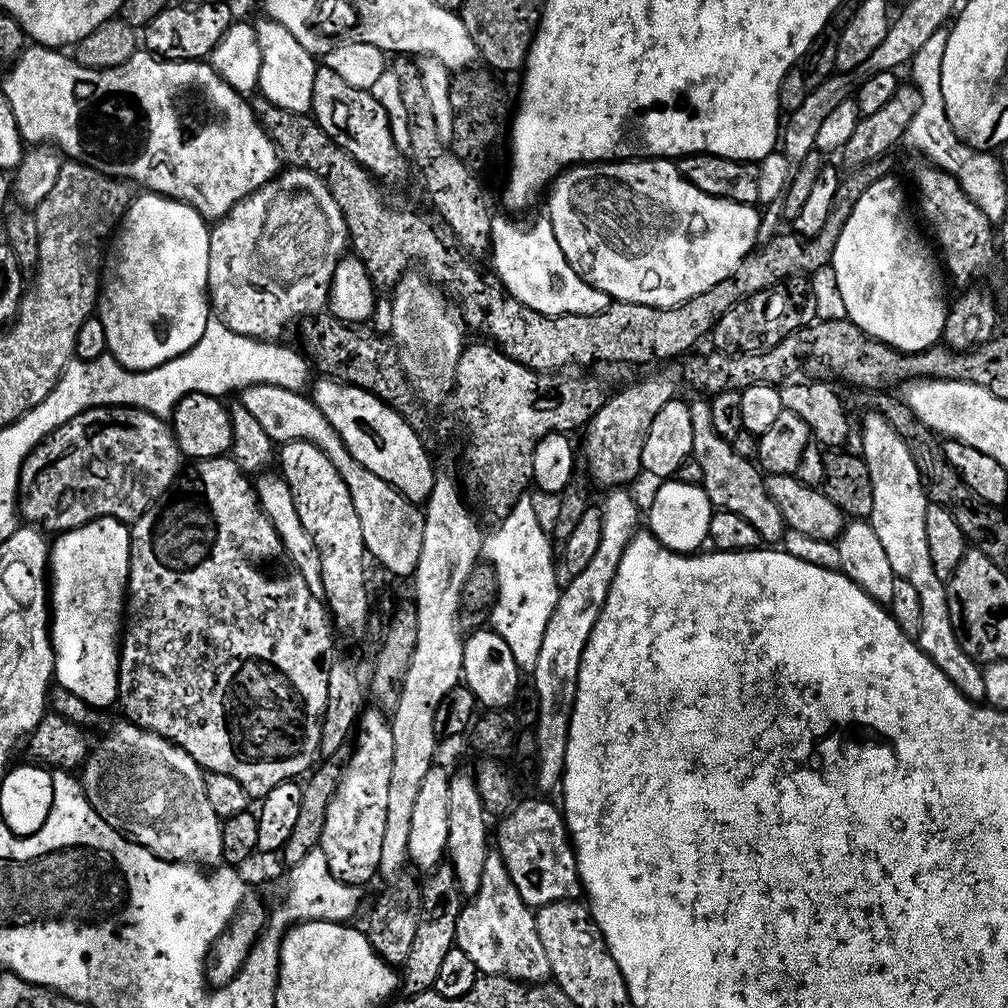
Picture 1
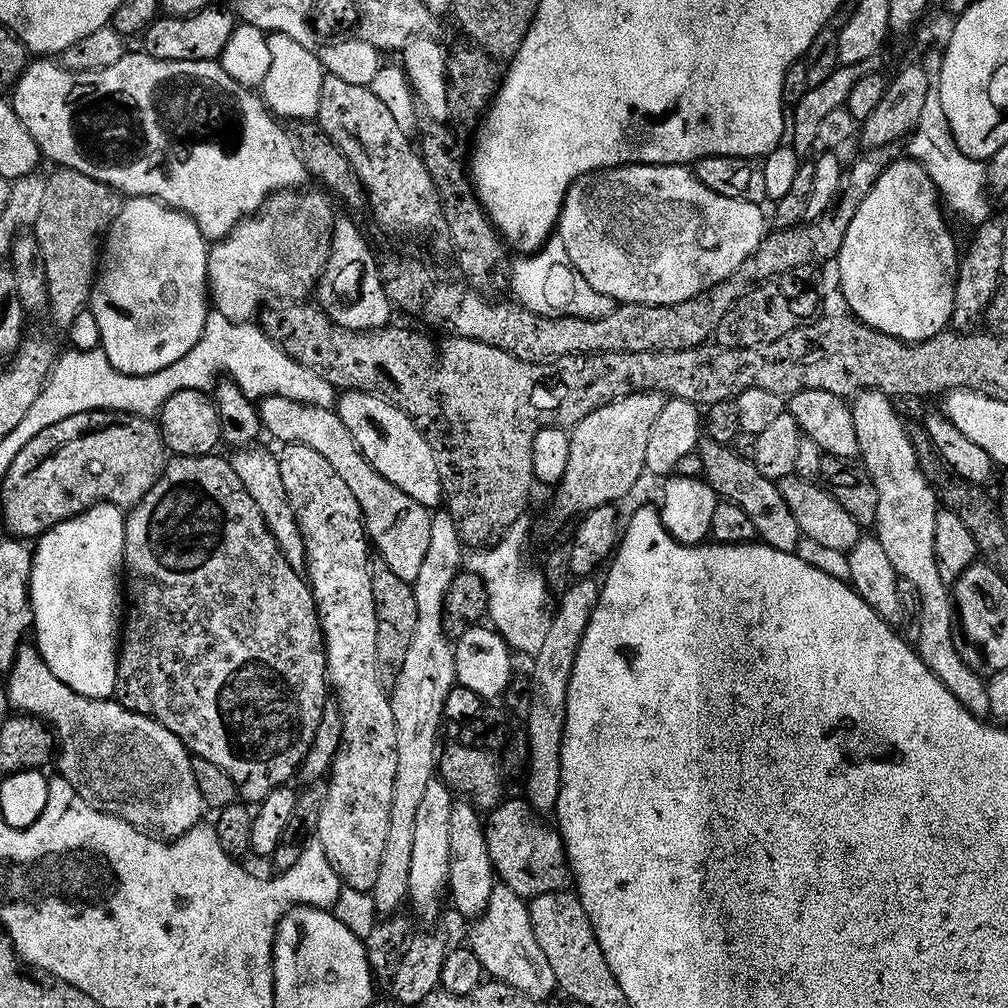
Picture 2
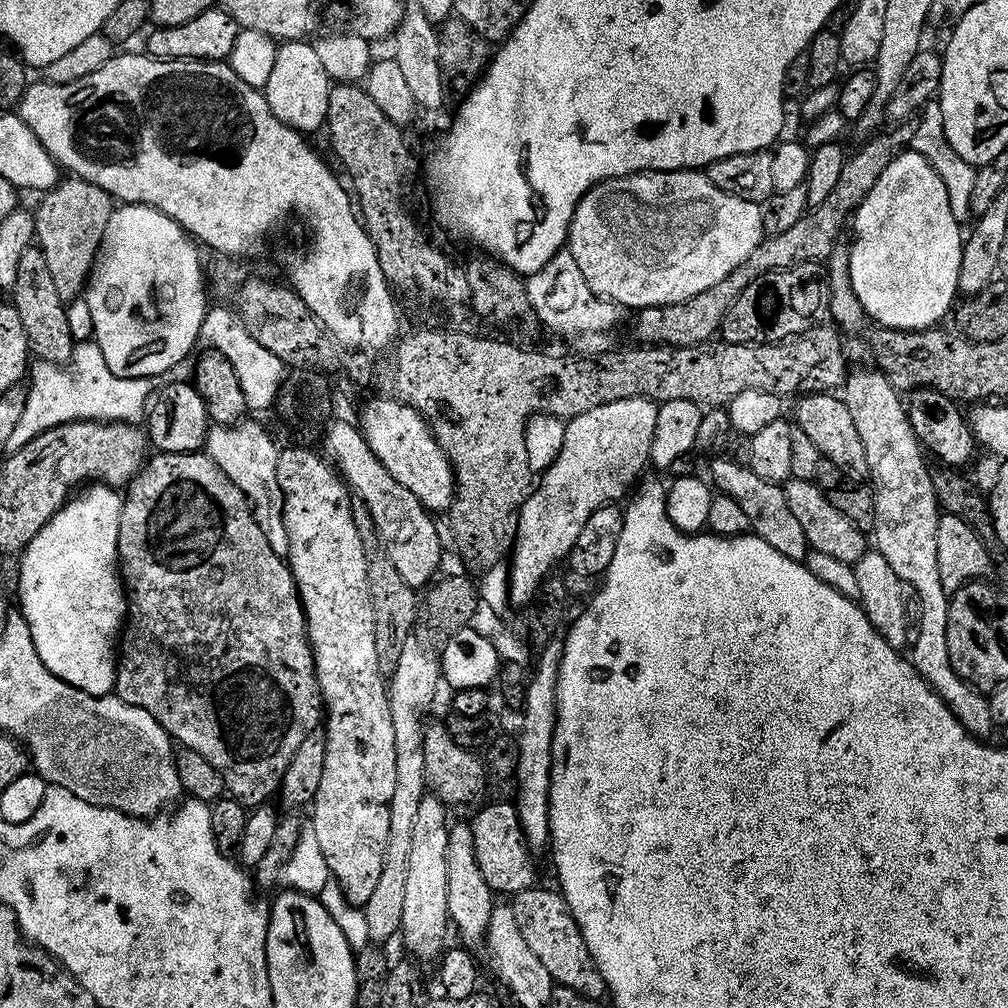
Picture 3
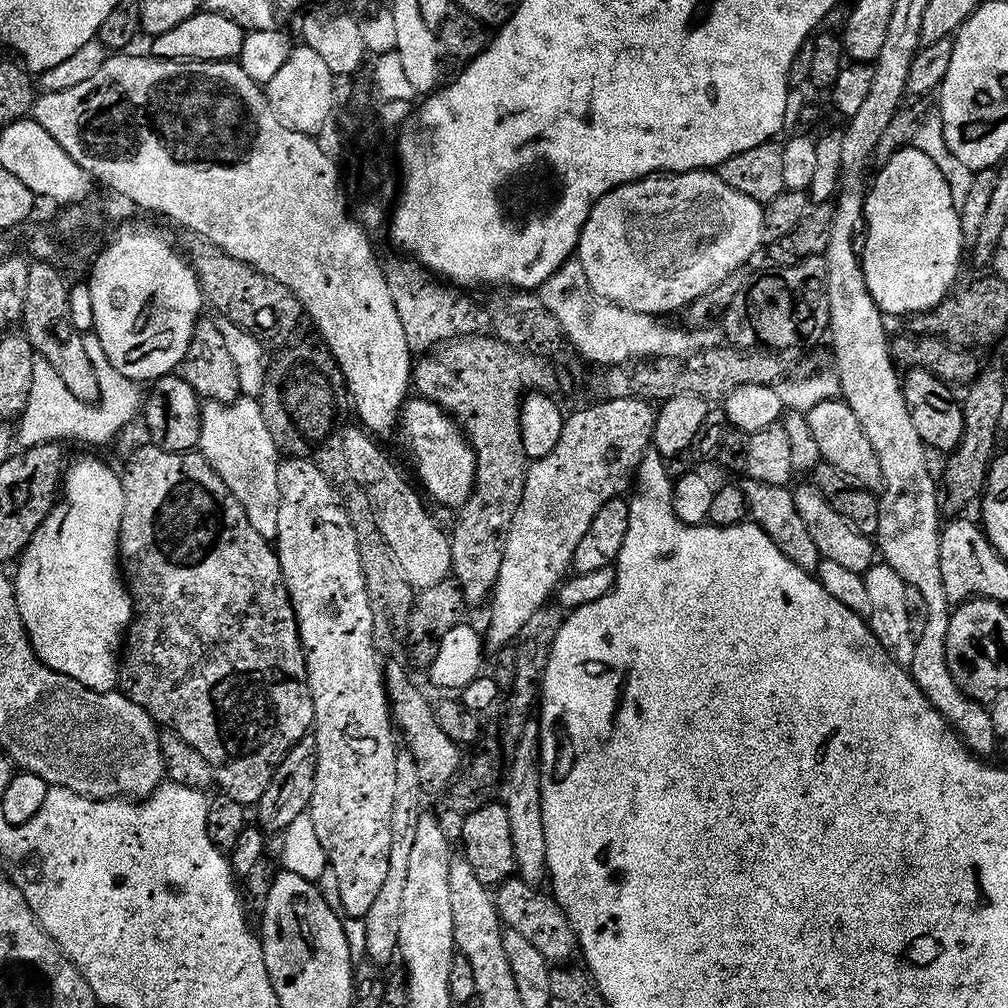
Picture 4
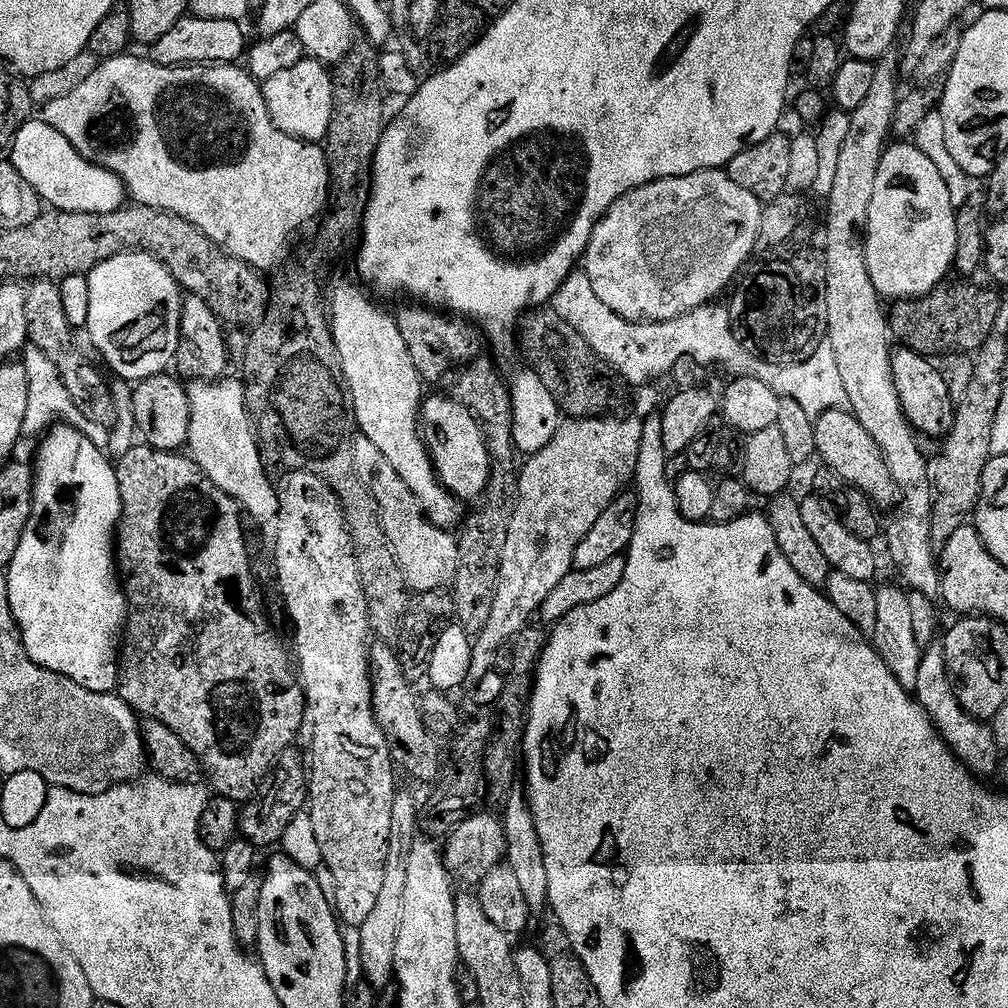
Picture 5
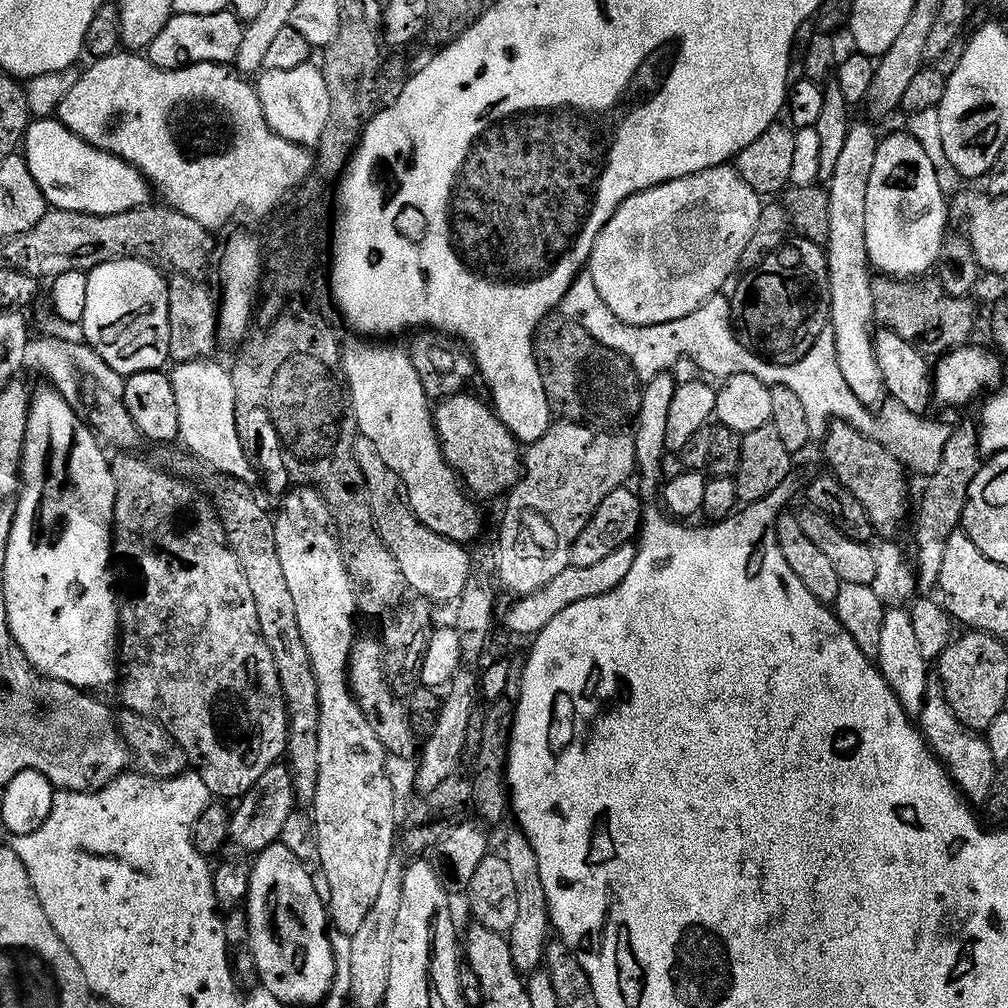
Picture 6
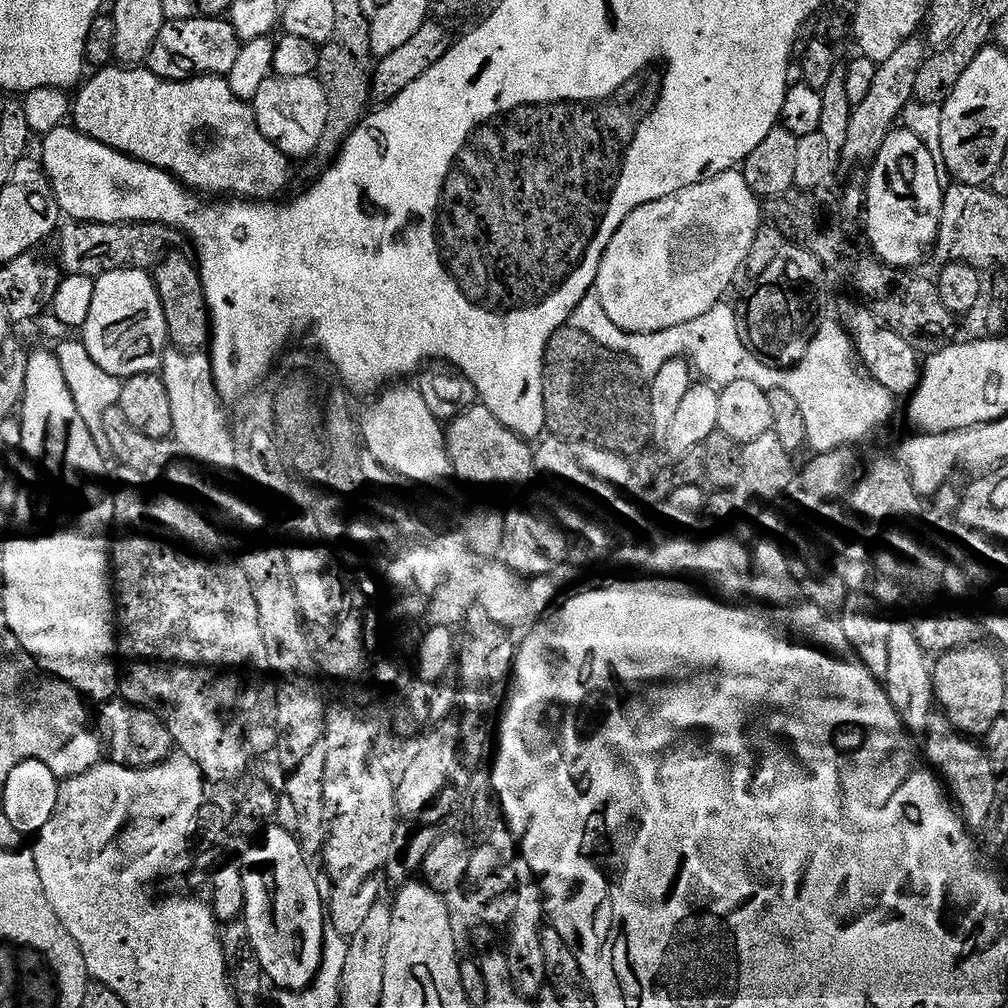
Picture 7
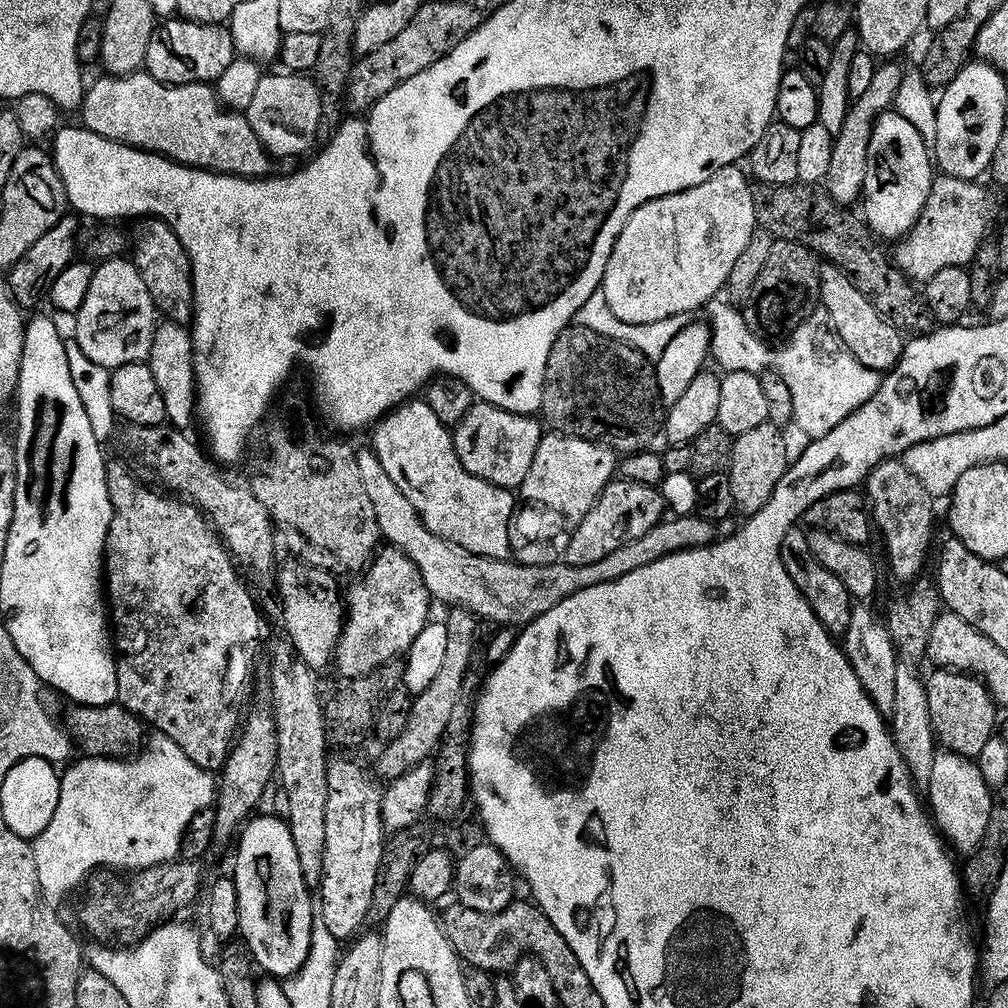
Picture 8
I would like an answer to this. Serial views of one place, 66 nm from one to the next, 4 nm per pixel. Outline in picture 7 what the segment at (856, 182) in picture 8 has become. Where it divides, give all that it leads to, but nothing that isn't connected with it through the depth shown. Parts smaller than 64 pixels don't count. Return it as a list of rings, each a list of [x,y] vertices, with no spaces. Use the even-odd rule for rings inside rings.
[[[923,39],[907,40],[902,42],[902,46],[898,46],[898,50],[894,50],[891,58],[877,64],[870,91],[862,102],[853,107],[850,114],[850,127],[847,129],[842,153],[842,160],[846,163],[867,165],[880,149],[883,140],[897,127],[904,107],[913,103],[914,82],[918,79],[918,70],[922,70],[926,59],[924,48],[926,49],[926,44]]]

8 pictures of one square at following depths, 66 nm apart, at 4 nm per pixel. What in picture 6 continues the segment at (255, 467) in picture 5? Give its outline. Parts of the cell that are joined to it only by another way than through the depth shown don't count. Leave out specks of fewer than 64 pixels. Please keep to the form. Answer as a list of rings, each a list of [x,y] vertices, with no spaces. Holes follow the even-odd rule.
[[[215,359],[196,360],[186,364],[176,364],[170,372],[174,388],[175,401],[178,406],[179,439],[184,440],[183,447],[194,453],[201,465],[210,467],[220,476],[232,476],[235,480],[252,482],[257,479],[258,472],[253,461],[242,446],[242,438],[236,425],[236,391],[232,381],[232,373],[227,367],[215,364]]]

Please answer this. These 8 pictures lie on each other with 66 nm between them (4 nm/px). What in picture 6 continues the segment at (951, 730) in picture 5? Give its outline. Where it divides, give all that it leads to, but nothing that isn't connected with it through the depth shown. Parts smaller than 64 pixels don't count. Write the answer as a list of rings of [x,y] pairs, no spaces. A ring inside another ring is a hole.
[[[932,678],[928,681],[928,692],[925,694],[925,704],[918,717],[918,727],[924,733],[924,740],[933,754],[948,769],[948,775],[956,783],[964,799],[973,806],[987,805],[992,799],[997,762],[985,737],[971,732],[958,718],[958,714],[950,710],[950,702],[946,702],[939,679]]]

